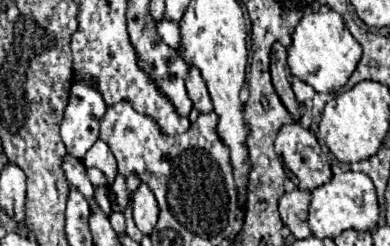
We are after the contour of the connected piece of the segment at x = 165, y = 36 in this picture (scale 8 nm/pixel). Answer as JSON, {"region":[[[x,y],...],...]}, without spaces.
{"region":[[[158,21],[156,23],[158,27],[158,33],[162,37],[162,41],[176,49],[176,51],[182,51],[182,35],[180,35],[180,25],[178,23],[172,23],[172,21]]]}

